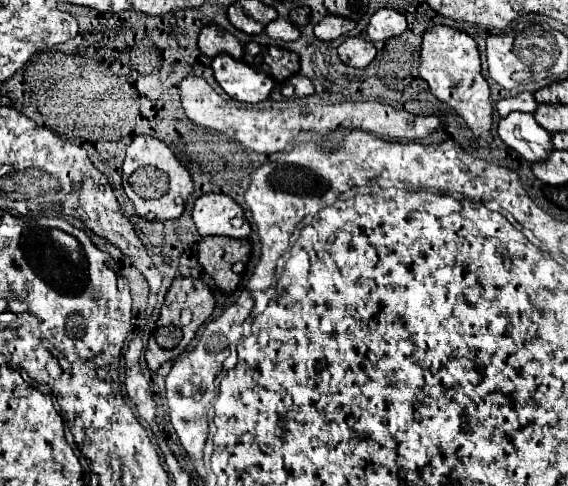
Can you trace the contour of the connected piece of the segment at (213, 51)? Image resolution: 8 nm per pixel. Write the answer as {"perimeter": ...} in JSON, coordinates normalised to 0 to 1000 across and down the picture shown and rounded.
{"perimeter":[[[359,53],[352,74],[349,74],[349,95],[356,103],[359,115],[377,119],[384,111],[401,111],[412,123],[426,123],[430,115],[430,95],[415,82],[415,74],[408,74],[405,66],[398,66],[387,53]]]}

